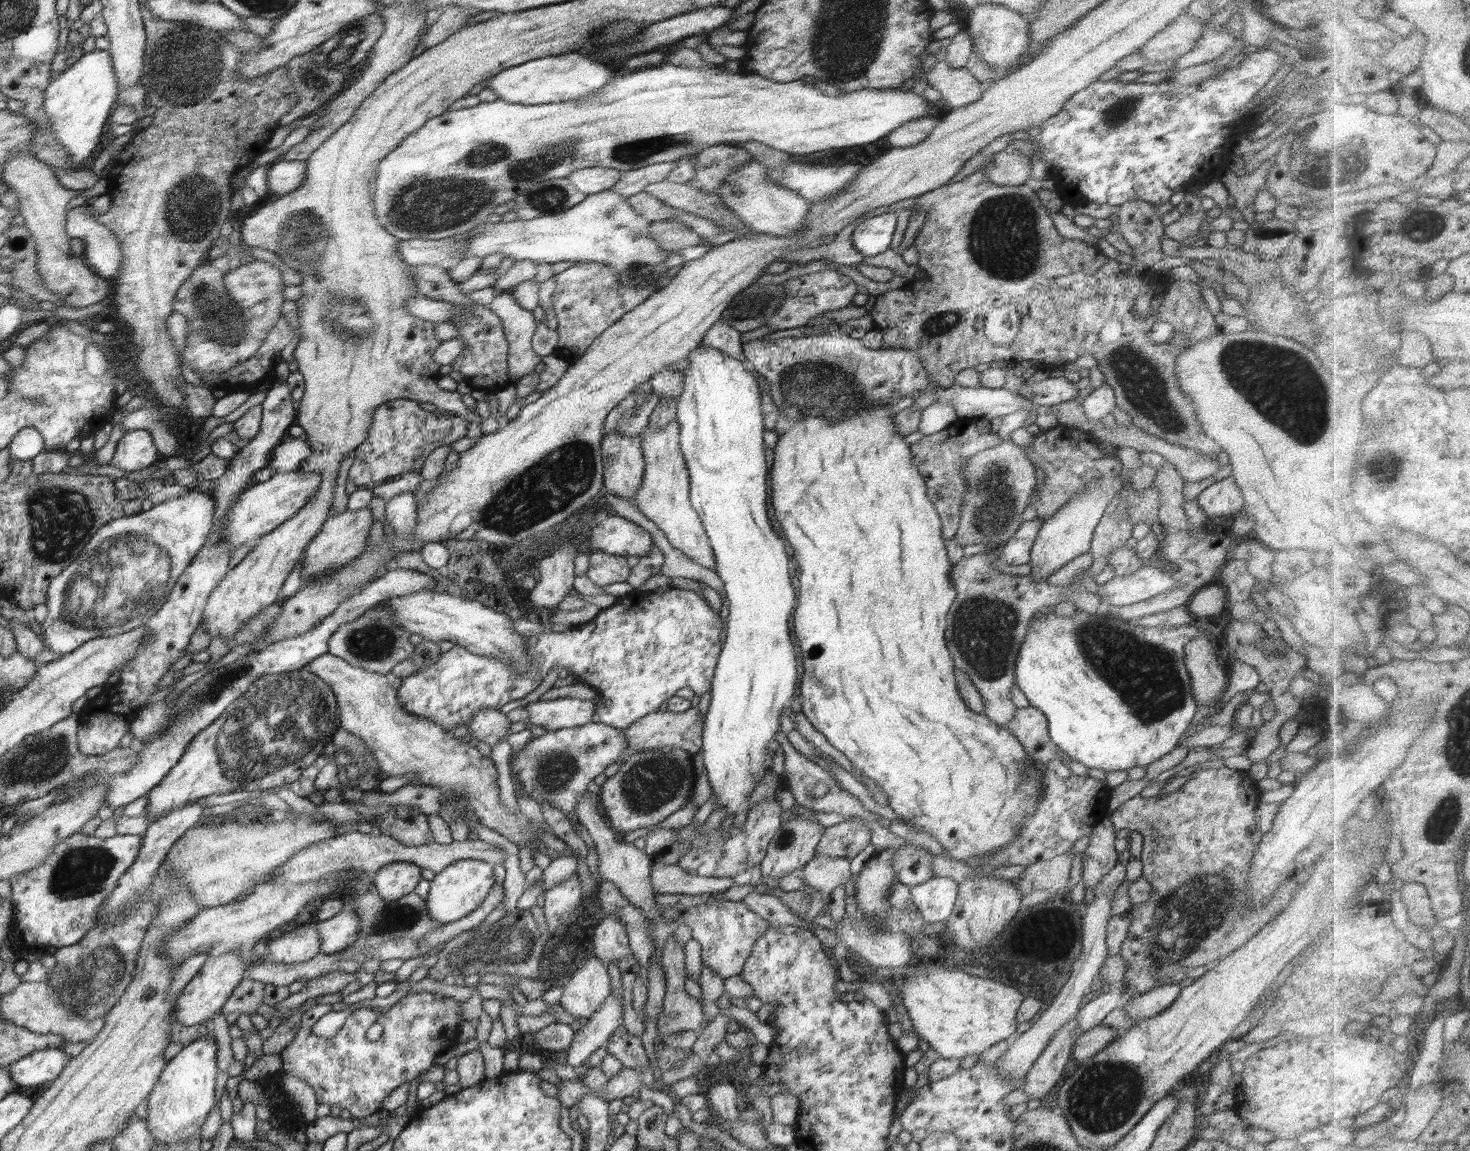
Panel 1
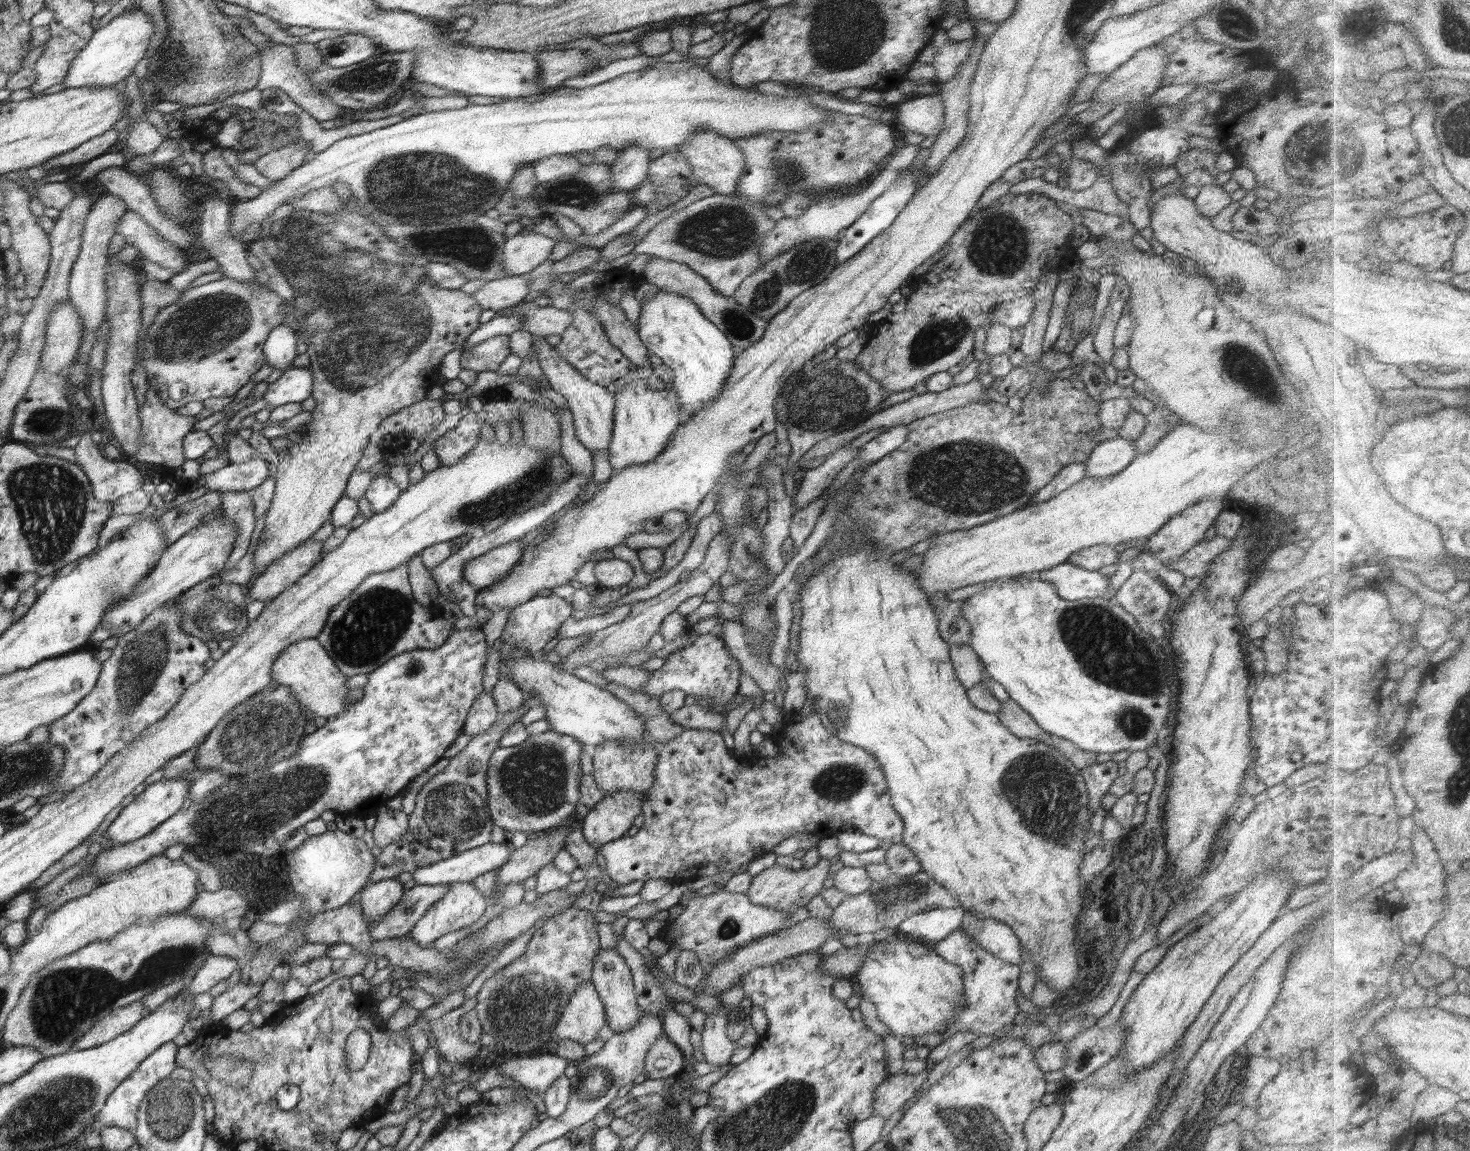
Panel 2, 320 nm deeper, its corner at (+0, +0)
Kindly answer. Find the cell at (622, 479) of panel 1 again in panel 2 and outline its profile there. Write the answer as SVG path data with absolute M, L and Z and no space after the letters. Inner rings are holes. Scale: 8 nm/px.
M545 337L534 339L533 348L542 374L546 376L552 389L559 392L567 400L568 408L573 414L573 425L577 439L591 451L605 450L607 452L613 427L615 405L612 390L609 387L604 388L595 382L590 382L581 372L568 364L562 356L558 356L558 352L554 350L555 346L549 344Z

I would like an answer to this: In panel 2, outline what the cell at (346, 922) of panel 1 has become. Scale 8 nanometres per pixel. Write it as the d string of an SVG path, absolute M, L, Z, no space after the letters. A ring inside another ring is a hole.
M416 883L406 889L401 901L380 922L370 924L372 938L384 940L408 935L415 924L449 891L449 885L426 885Z

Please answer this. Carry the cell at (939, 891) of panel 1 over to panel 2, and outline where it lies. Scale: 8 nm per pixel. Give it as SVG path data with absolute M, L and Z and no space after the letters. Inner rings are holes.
M962 907L926 910L903 920L898 926L898 934L914 941L937 943L961 928L965 913Z

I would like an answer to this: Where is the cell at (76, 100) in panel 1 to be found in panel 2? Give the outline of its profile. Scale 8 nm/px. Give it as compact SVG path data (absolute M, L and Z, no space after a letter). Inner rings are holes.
M142 9L126 11L116 16L106 26L99 28L90 38L89 44L77 54L77 58L69 68L69 75L63 82L64 90L114 86L120 80L124 80L128 74L132 74L134 66L144 58L152 34L154 24Z

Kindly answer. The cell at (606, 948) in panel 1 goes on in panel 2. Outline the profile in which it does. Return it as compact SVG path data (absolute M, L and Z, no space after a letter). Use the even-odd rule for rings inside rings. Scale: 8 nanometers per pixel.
M601 948L597 952L597 956L594 957L591 981L594 983L604 1003L607 1025L615 1034L628 1031L628 1028L638 1025L638 1020L641 1018L641 1010L636 1001L636 992L634 991L630 967L616 951Z

